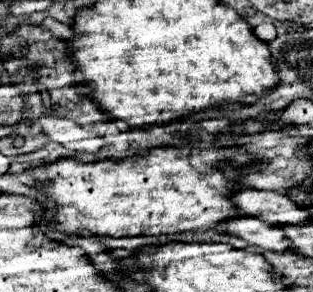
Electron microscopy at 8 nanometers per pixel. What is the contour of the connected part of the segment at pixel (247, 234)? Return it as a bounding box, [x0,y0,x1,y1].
[216,217,290,251]

